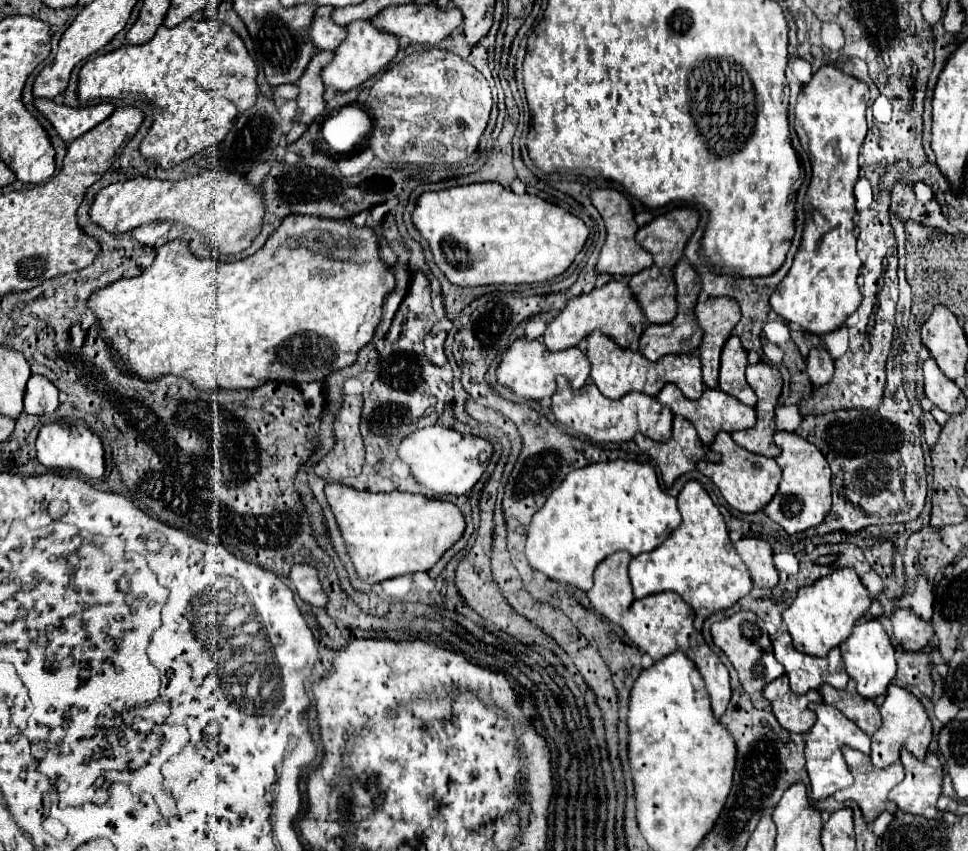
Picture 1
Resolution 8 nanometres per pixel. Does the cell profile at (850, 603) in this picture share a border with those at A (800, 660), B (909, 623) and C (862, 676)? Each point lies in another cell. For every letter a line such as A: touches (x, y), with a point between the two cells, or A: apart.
A: touches (801, 651)
B: apart
C: touches (848, 636)

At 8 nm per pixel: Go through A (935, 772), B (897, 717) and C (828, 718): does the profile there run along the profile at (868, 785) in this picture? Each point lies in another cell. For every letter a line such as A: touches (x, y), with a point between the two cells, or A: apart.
A: touches (896, 785)
B: touches (878, 766)
C: touches (852, 777)

